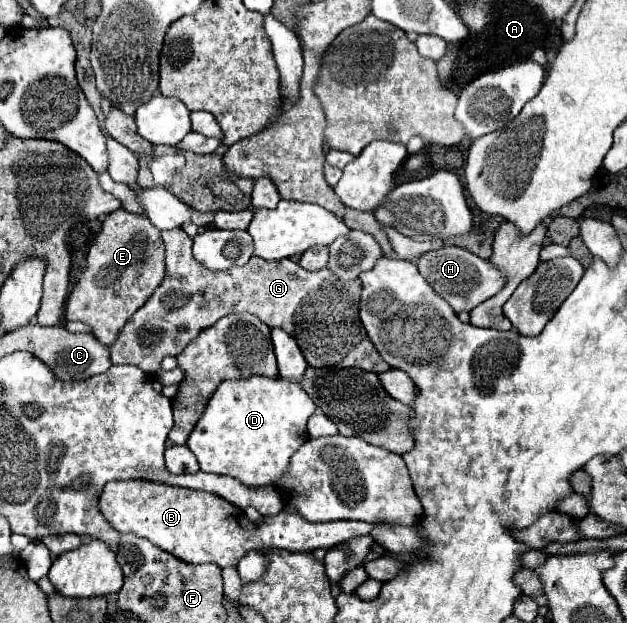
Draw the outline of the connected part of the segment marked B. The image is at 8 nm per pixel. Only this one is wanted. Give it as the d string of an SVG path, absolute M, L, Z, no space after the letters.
M114 480L106 484L100 496L100 512L104 512L106 520L110 526L122 534L130 532L140 538L150 540L164 552L170 552L172 556L188 562L188 564L218 564L220 568L226 566L238 566L238 560L246 556L246 552L254 550L260 554L272 552L272 550L288 550L288 552L312 552L318 548L332 548L340 542L346 542L354 536L366 536L376 524L354 520L334 520L330 524L306 524L302 516L294 516L290 508L282 508L278 516L266 516L260 522L248 520L246 514L242 514L240 508L234 504L214 496L212 492L204 490L192 490L192 488L180 488L180 486L168 486L162 482L152 482L152 480Z

